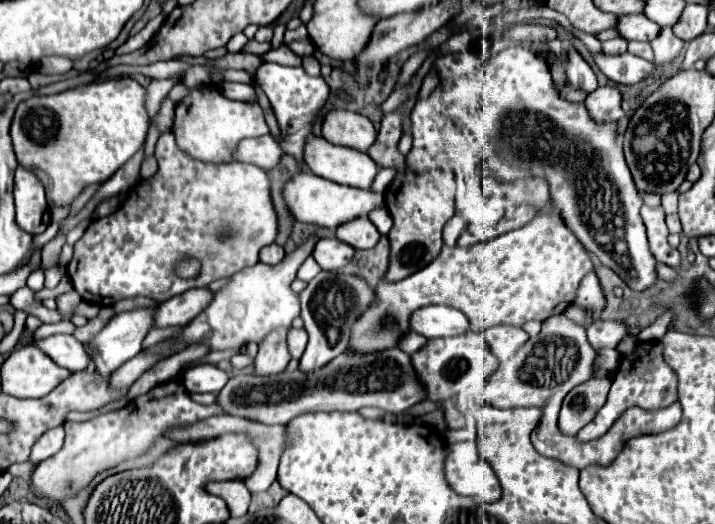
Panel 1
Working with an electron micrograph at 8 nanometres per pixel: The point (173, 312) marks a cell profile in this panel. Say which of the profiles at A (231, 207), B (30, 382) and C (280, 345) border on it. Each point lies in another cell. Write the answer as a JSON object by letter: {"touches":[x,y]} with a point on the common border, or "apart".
{"A":{"touches":[181,293]},"B":"apart","C":"apart"}

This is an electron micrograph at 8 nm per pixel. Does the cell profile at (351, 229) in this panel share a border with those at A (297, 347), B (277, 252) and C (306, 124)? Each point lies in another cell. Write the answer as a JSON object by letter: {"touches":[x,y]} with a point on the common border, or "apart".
{"A":"apart","B":"apart","C":"apart"}

